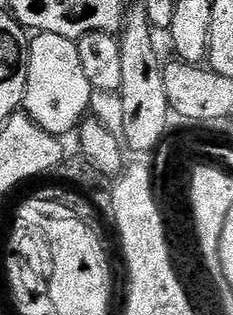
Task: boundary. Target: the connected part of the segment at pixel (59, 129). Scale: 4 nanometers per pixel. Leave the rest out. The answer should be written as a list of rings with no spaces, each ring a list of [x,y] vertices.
[[[41,31],[31,36],[28,45],[28,76],[23,110],[46,133],[65,137],[77,130],[89,114],[92,86],[82,70],[76,40]]]

